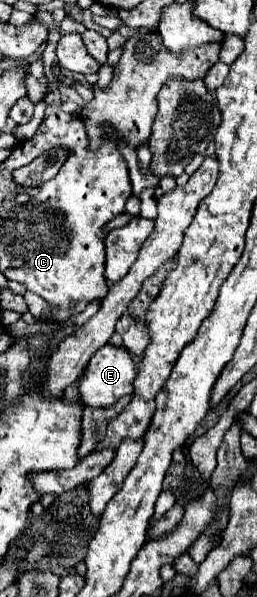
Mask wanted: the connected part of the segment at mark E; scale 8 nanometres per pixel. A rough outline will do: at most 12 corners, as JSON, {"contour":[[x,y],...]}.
{"contour":[[100,347],[80,381],[88,407],[132,395],[136,365],[124,347]]}

